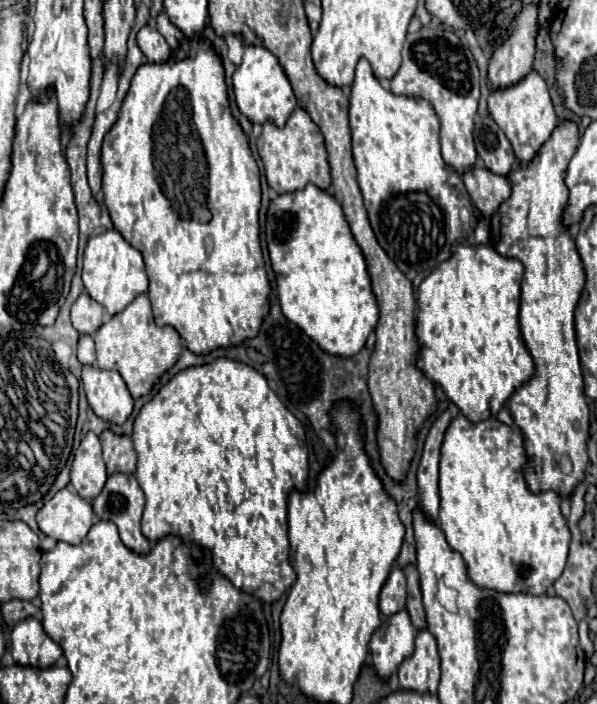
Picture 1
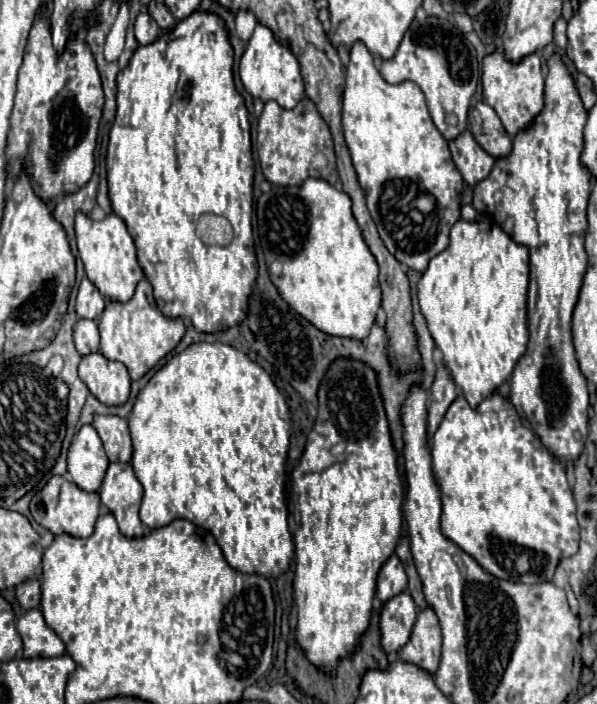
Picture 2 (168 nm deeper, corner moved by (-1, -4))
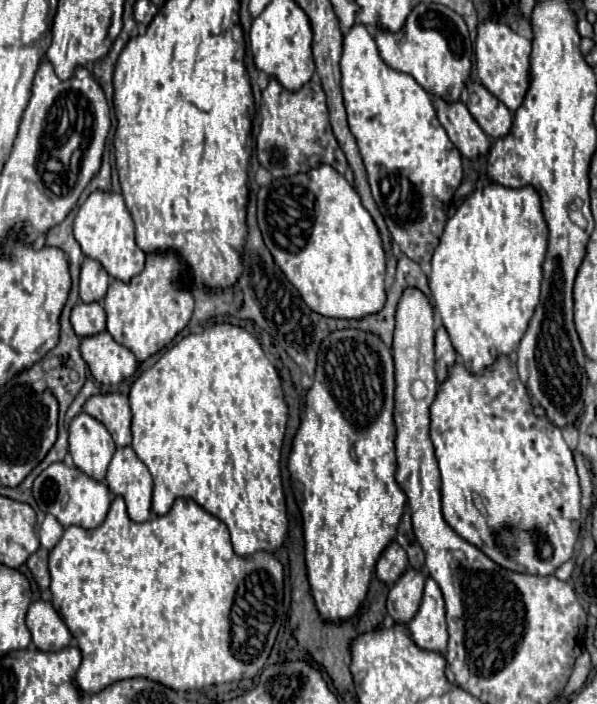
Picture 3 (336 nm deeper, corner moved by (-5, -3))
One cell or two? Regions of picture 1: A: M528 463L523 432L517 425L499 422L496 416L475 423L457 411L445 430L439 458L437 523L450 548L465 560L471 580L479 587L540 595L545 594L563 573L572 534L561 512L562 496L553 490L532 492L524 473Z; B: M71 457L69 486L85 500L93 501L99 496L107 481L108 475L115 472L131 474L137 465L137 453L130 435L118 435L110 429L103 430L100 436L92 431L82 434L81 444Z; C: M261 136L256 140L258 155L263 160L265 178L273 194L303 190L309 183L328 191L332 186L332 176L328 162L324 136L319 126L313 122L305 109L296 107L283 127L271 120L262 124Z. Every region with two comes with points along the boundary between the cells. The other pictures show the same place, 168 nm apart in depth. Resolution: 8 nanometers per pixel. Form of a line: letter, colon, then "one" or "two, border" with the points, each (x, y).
A: one
B: two, border (100, 436), (101, 457), (105, 464), (105, 471), (108, 474)
C: one

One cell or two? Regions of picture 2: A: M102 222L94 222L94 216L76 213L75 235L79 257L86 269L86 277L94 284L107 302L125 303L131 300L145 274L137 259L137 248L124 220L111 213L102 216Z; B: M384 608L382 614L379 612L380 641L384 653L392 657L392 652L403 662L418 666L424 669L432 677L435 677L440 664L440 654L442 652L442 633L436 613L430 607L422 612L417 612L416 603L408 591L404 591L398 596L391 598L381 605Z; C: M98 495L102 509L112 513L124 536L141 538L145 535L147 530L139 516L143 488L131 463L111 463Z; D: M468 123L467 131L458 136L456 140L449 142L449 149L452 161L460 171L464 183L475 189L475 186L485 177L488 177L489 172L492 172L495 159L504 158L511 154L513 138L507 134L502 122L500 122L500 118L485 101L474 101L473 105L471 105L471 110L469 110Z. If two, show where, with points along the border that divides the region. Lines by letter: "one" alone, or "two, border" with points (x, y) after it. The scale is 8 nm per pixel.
A: one
B: two, border (419, 613), (413, 624), (408, 641), (397, 654)
C: one
D: two, border (467, 130), (473, 139), (494, 159)

